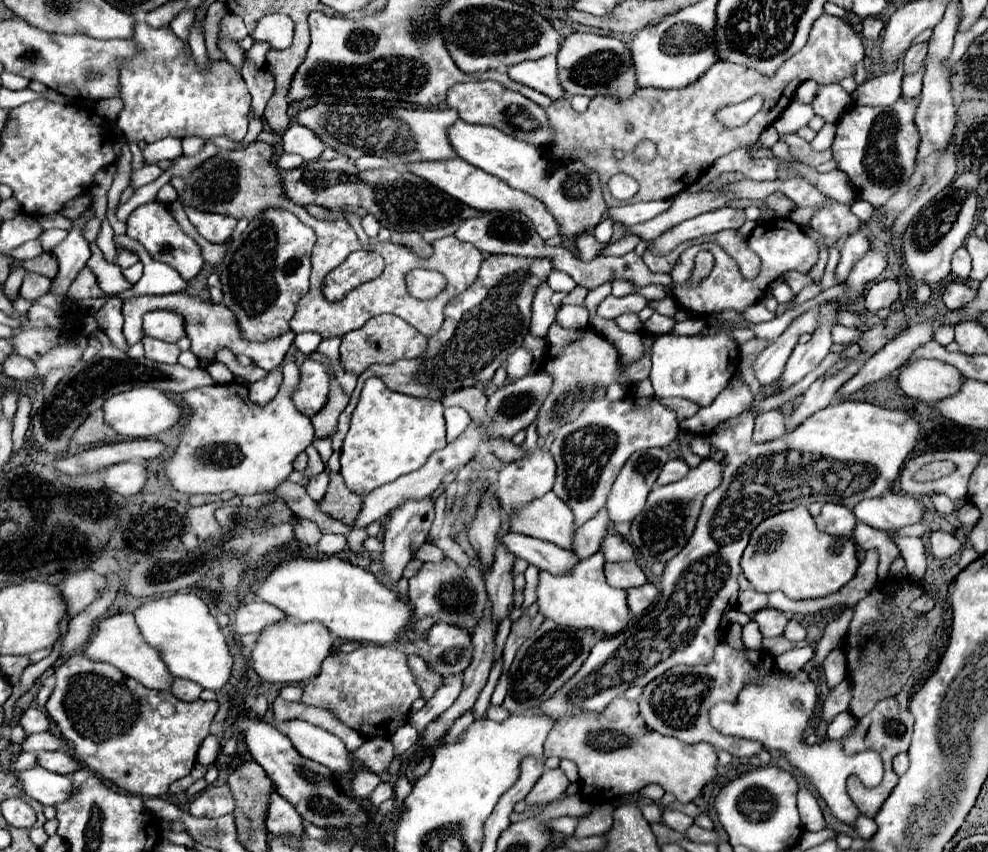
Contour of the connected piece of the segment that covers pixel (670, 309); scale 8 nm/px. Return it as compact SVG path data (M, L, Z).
M669 295L662 300L652 300L648 306L652 306L654 310L658 310L664 316L674 316L676 314L676 301Z

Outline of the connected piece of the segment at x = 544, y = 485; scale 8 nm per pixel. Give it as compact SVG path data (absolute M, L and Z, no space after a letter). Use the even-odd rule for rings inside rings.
M532 422L528 428L526 428L526 442L522 444L528 454L520 460L520 462L512 462L508 466L504 466L500 470L500 478L496 482L496 498L500 502L500 508L506 516L510 516L514 510L526 506L528 502L532 502L534 498L540 498L544 496L548 490L552 490L554 486L554 472L556 472L556 464L552 462L552 456L548 452L542 452L536 444L538 440L538 432L536 432L536 422Z

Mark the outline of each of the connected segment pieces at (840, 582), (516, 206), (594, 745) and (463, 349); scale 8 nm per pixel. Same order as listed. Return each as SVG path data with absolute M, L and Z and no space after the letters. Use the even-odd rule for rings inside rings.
M806 506L778 512L758 524L742 556L742 572L754 590L764 594L780 590L792 600L822 598L838 592L854 578L858 566L860 562L854 540L820 532L814 524L814 518L810 520ZM832 540L838 540L838 544L832 546Z
M454 158L452 162L416 162L416 164L408 164L408 170L412 170L414 174L420 174L420 178L432 182L436 188L444 190L446 194L452 194L454 198L458 198L460 202L468 204L470 208L474 210L480 210L480 212L494 212L494 210L518 210L522 214L526 214L532 224L536 226L536 232L546 240L546 238L552 238L558 234L558 226L556 226L556 220L552 218L552 214L548 214L546 206L524 194L524 192L518 192L514 188L510 188L506 182L502 182L500 178L492 176L492 174L486 174L484 170L468 164L466 160L462 158Z
M616 698L616 702L612 702L612 706L608 706L604 714L580 714L580 718L560 718L560 722L554 724L554 728L546 738L544 752L546 758L558 756L576 762L580 774L580 794L594 804L604 804L606 800L612 802L624 794L634 794L648 784L660 784L666 792L674 794L678 802L688 804L696 800L702 794L704 786L716 776L716 762L718 762L716 750L706 742L684 744L672 736L662 736L650 730L644 718L640 716L638 702L626 698Z
M488 256L482 262L480 276L474 280L474 284L444 308L442 330L428 340L428 354L422 354L414 360L398 360L390 366L376 364L360 374L350 404L340 414L338 432L332 438L334 452L340 452L342 448L344 436L350 428L350 416L368 378L380 378L394 392L432 400L440 398L448 390L456 390L460 386L484 386L484 382L492 380L496 368L516 350L516 346L522 346L522 340L530 330L532 296L536 286L548 278L550 270L552 262L544 258Z

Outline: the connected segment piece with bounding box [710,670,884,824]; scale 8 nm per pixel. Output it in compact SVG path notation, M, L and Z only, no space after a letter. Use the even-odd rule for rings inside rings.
M804 670L796 674L782 674L774 680L764 678L764 682L746 686L738 700L730 706L714 706L712 708L712 724L728 736L740 736L758 740L764 744L766 750L778 750L782 752L788 762L802 772L806 780L812 782L820 798L826 802L832 816L836 816L844 824L854 824L854 820L860 816L860 810L854 806L852 798L846 792L846 778L850 774L856 774L866 788L874 788L882 782L882 758L874 750L860 752L848 756L840 742L826 742L822 748L812 748L804 742L804 732L812 724L818 708L818 692L814 682L808 678ZM794 700L800 700L800 708L794 704Z

